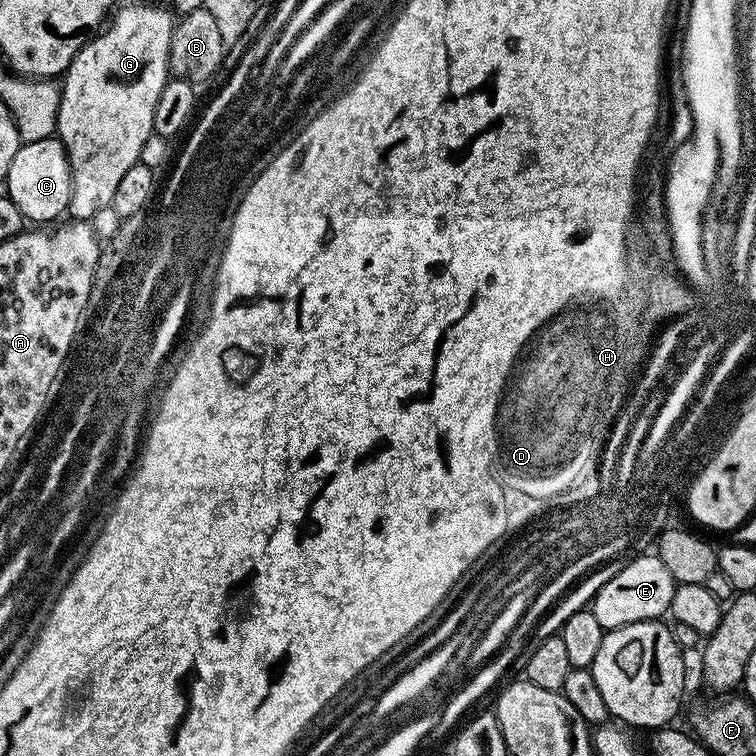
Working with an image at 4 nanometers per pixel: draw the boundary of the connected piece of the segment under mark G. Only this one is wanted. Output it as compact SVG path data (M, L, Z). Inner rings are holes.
M123 4L115 9L103 31L93 36L70 62L60 84L55 135L68 152L72 197L67 215L76 222L91 221L92 216L102 210L102 206L112 203L114 190L118 190L118 181L126 174L126 170L130 170L130 166L137 164L142 146L146 146L146 138L154 134L154 110L170 79L168 59L174 27L173 13L167 8L168 13L156 4Z

